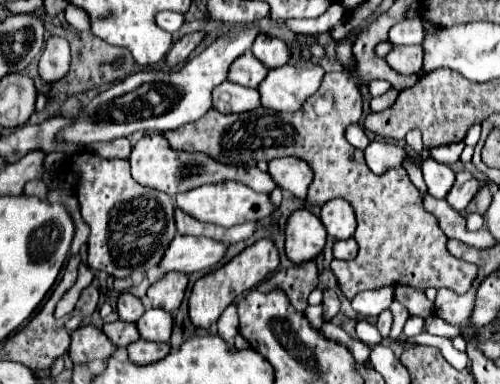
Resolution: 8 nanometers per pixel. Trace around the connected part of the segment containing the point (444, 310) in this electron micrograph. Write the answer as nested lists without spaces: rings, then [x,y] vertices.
[[[475,285],[465,295],[450,295],[449,288],[438,289],[435,299],[437,317],[447,321],[449,325],[467,325],[467,321],[471,319],[471,309],[475,305],[477,289],[479,285]]]

